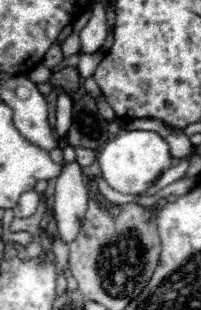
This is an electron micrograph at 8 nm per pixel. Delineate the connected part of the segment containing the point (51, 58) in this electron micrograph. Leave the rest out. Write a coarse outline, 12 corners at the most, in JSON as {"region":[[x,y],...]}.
{"region":[[53,44],[43,58],[47,68],[55,68],[63,60],[59,44]]}

